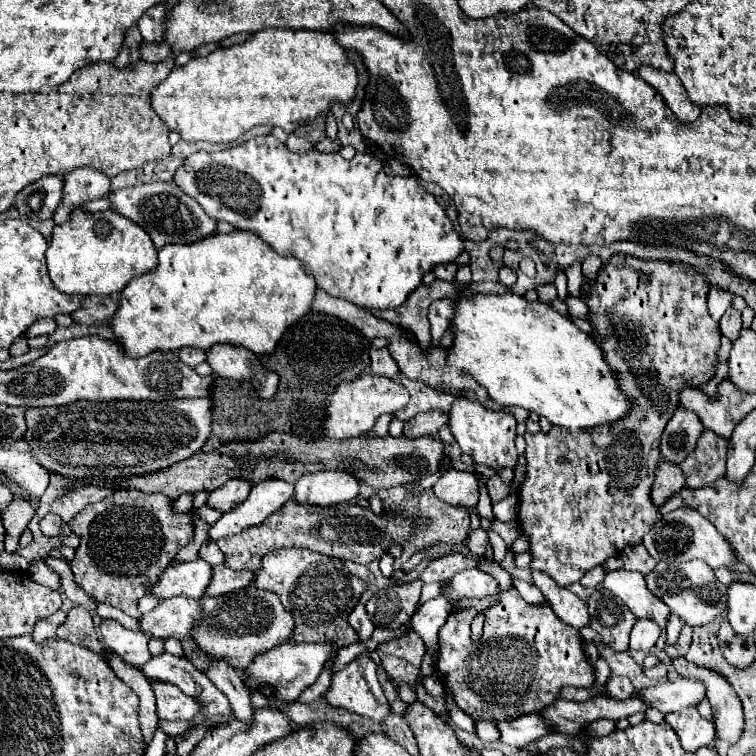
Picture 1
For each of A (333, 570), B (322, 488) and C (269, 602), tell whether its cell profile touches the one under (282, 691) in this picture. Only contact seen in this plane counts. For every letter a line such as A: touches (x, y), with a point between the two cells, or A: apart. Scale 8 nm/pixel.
A: touches (317, 641)
B: apart
C: touches (263, 653)

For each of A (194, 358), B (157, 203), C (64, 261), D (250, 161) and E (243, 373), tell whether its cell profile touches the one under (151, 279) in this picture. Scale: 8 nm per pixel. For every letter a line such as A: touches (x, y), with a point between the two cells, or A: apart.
A: touches (192, 347)
B: touches (186, 243)
C: touches (141, 274)
D: touches (280, 253)
E: touches (235, 345)

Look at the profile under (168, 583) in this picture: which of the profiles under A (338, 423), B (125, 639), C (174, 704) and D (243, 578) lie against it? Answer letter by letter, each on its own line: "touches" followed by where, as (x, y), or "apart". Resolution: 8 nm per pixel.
A: apart
B: apart
C: apart
D: touches (210, 581)

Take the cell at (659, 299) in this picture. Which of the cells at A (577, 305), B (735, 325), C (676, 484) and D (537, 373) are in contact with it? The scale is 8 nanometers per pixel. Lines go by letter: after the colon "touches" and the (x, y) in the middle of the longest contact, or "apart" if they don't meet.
A: touches (585, 305)
B: touches (719, 329)
C: touches (652, 485)
D: touches (617, 380)

